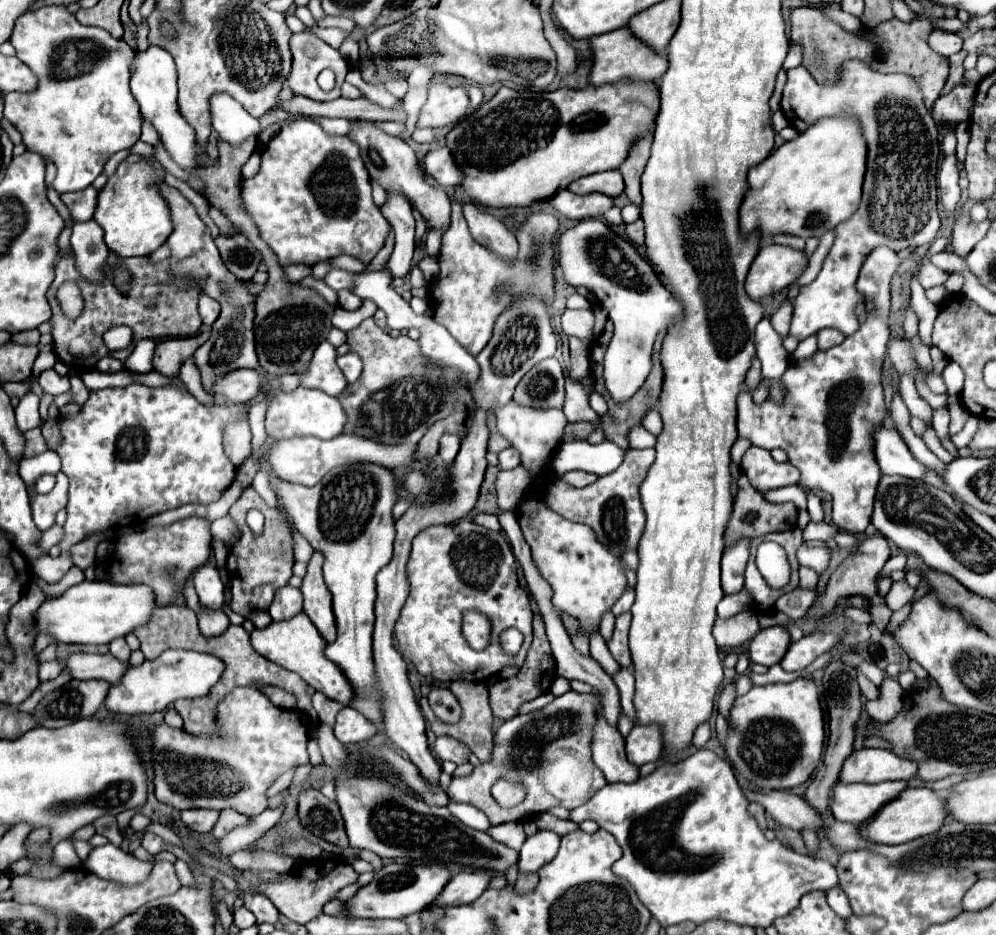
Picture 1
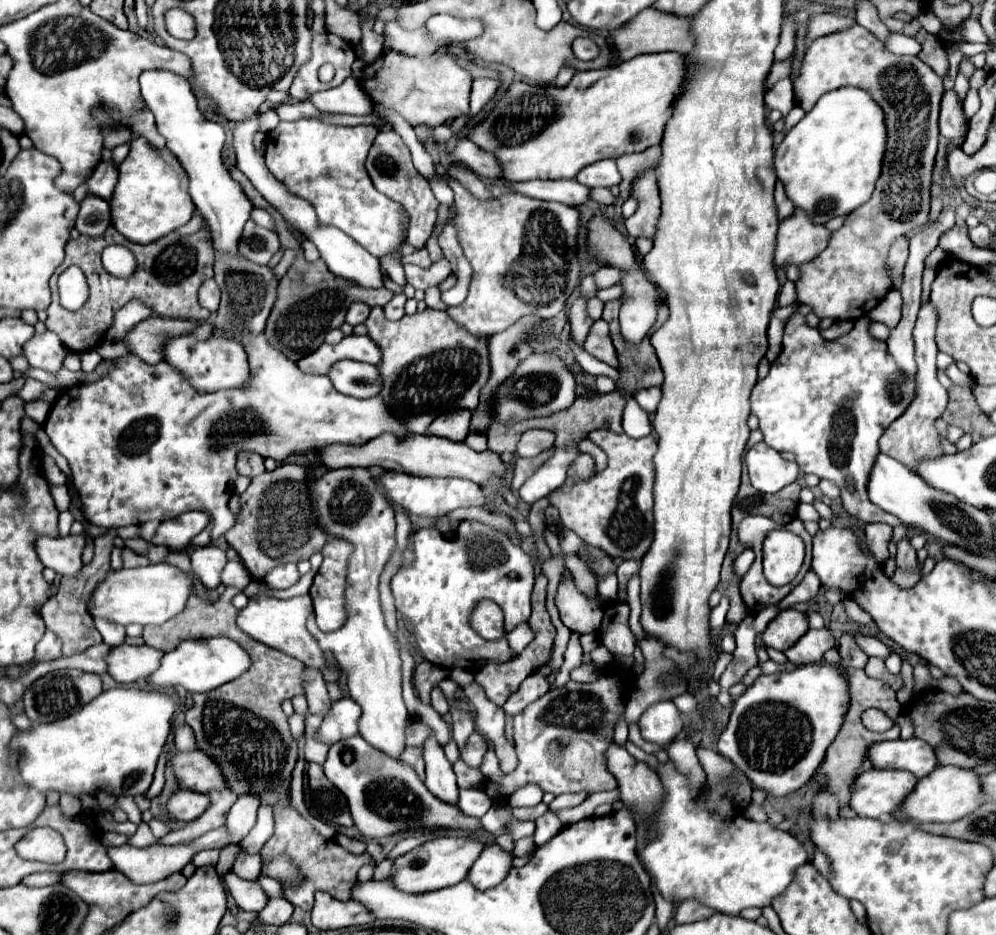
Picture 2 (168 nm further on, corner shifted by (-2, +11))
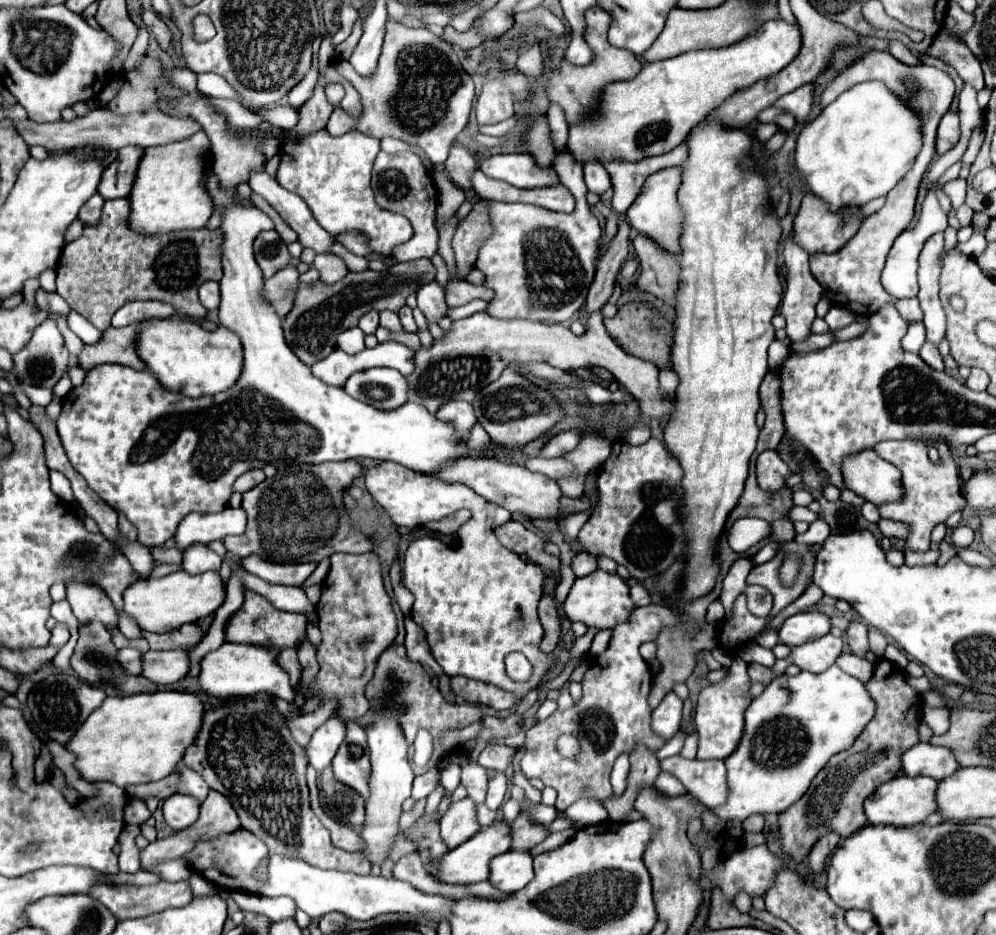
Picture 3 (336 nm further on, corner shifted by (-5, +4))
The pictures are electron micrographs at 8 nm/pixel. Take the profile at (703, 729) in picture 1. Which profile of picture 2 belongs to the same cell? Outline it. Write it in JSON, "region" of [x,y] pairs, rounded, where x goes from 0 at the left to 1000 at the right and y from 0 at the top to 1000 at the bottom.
{"region":[[[684,742],[684,744],[678,744],[676,747],[678,755],[682,757],[684,764],[698,764],[700,761],[700,749],[692,742]]]}

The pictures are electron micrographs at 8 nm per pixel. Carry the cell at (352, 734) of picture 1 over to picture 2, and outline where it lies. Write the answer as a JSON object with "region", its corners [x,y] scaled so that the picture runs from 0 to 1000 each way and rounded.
{"region":[[[342,747],[334,751],[332,761],[326,766],[324,774],[320,776],[320,791],[332,798],[340,791],[358,787],[360,785],[360,766],[362,766],[362,757],[356,749]]]}

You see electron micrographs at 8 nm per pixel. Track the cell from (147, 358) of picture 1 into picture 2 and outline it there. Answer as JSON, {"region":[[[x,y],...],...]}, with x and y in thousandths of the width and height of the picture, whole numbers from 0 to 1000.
{"region":[[[119,364],[119,366],[101,366],[97,372],[95,372],[99,379],[101,379],[101,383],[109,383],[109,385],[113,385],[113,383],[121,383],[121,381],[126,381],[126,379],[130,379],[128,376],[128,368],[123,368],[123,364]]]}

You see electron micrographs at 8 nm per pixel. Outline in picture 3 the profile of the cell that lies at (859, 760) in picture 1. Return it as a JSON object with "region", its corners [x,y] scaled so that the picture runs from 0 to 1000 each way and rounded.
{"region":[[[922,795],[906,807],[906,827],[914,831],[932,829],[942,835],[954,831],[964,818],[958,805],[950,799],[940,799],[936,795]]]}

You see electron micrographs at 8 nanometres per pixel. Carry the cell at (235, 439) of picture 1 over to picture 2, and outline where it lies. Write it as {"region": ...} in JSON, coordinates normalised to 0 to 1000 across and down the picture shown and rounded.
{"region":[[[240,483],[238,486],[238,505],[244,509],[250,509],[250,511],[266,505],[264,490],[256,483]]]}

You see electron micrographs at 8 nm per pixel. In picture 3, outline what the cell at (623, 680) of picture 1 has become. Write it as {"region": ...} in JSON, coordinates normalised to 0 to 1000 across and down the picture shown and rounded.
{"region":[[[683,807],[671,810],[663,816],[667,827],[677,829],[691,844],[707,857],[709,863],[721,863],[729,855],[729,820],[725,814],[691,814]]]}

